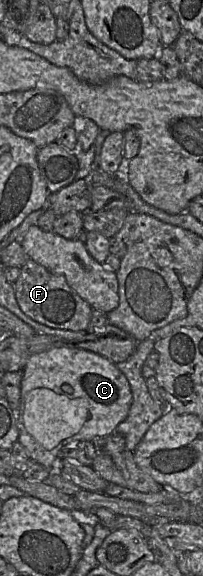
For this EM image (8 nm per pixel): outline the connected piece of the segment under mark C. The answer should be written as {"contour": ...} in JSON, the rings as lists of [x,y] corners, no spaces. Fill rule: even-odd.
{"contour":[[[52,348],[30,356],[21,372],[22,380],[20,391],[22,399],[22,424],[19,424],[18,427],[18,442],[24,446],[29,454],[30,459],[38,462],[40,465],[44,466],[52,472],[57,470],[57,463],[59,459],[63,458],[64,451],[75,446],[80,441],[97,442],[97,440],[106,438],[107,436],[116,432],[117,426],[122,421],[124,421],[128,415],[132,403],[132,392],[128,380],[126,379],[125,375],[117,368],[115,363],[99,354],[78,348]]]}

